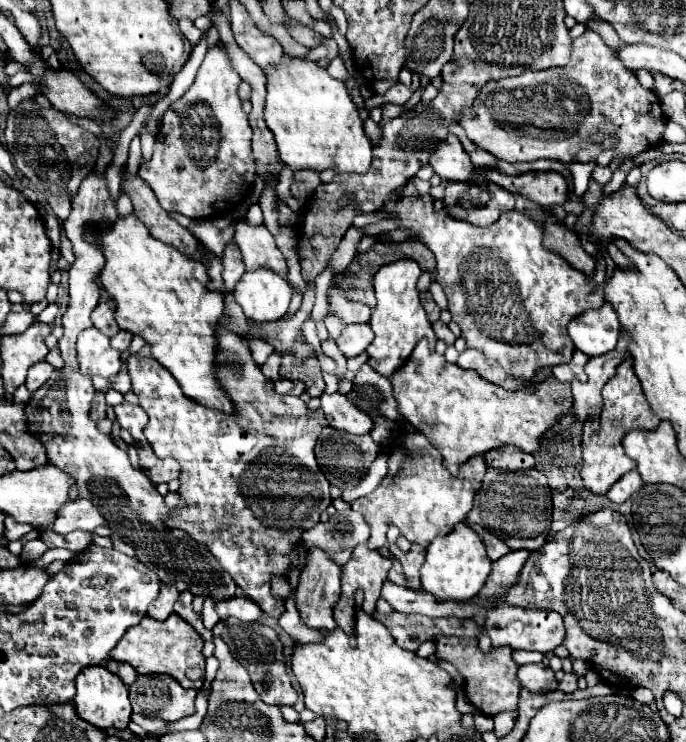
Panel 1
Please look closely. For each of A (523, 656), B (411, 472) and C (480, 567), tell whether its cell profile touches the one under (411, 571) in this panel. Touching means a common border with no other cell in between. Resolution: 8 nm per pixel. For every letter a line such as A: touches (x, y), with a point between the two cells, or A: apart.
A: apart
B: touches (419, 544)
C: touches (421, 567)

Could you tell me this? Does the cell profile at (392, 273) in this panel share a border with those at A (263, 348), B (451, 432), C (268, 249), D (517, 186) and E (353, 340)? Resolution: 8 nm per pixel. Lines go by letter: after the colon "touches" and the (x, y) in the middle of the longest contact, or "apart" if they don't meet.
A: apart
B: touches (411, 353)
C: apart
D: apart
E: touches (372, 333)

